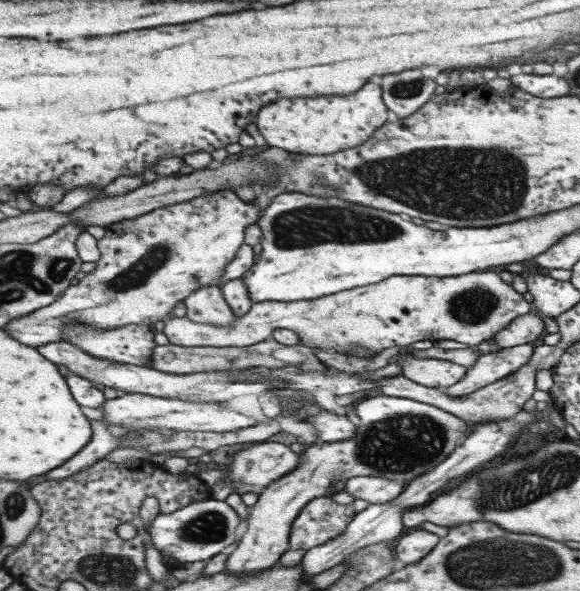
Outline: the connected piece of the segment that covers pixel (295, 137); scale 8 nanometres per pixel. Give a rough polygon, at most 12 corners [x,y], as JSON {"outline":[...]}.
{"outline":[[381,87],[277,99],[257,127],[271,147],[327,155],[387,119]]}

